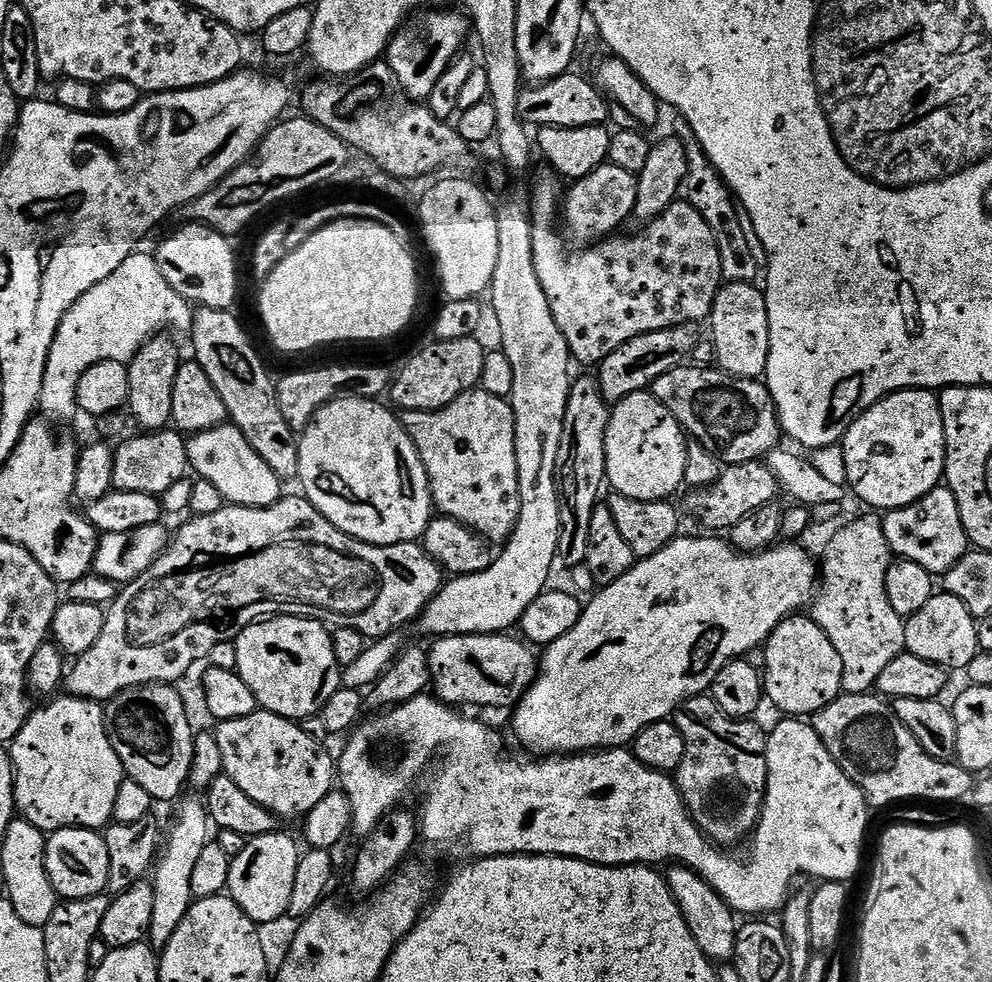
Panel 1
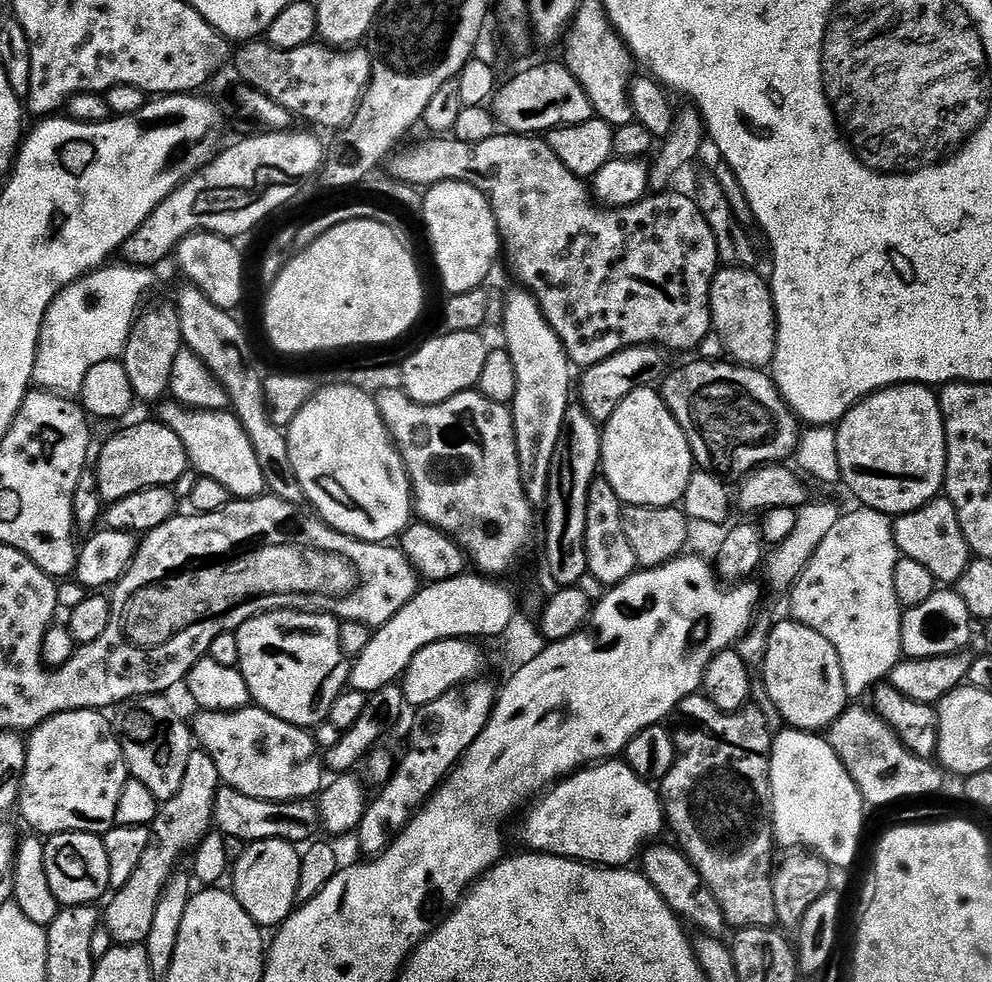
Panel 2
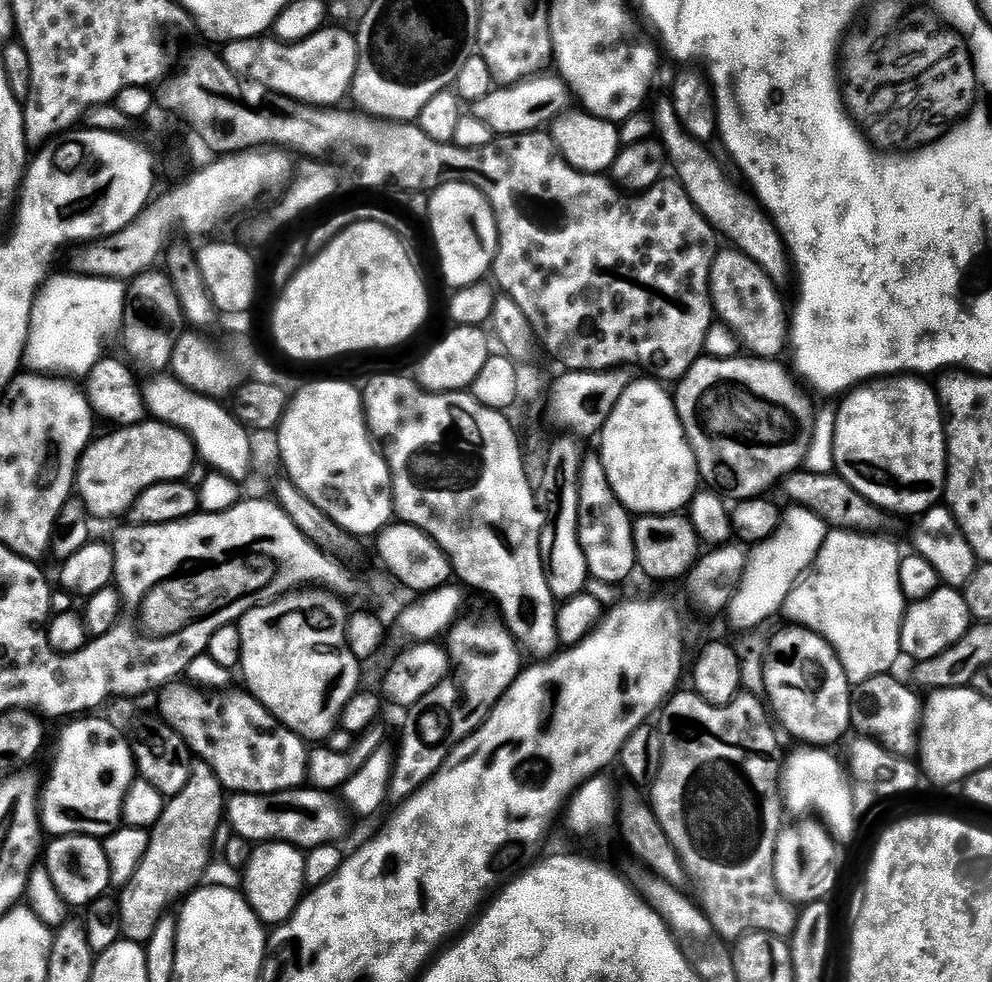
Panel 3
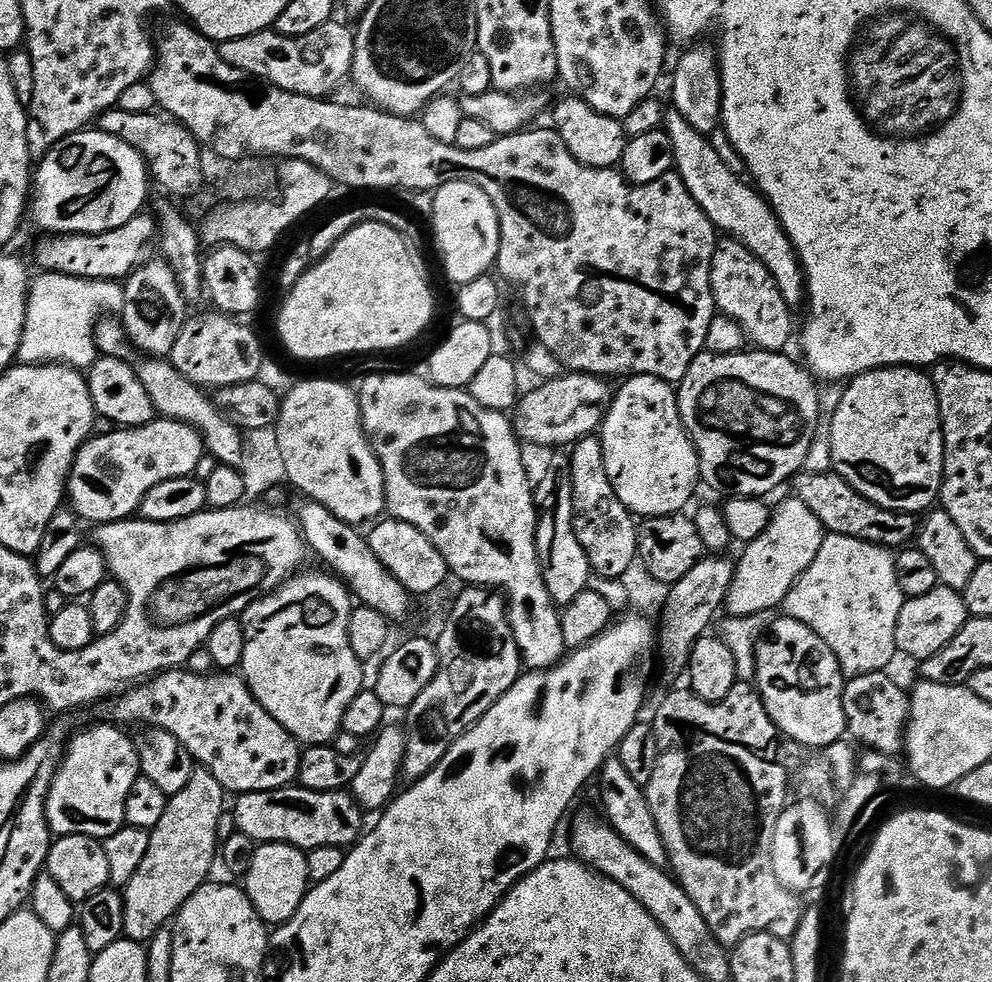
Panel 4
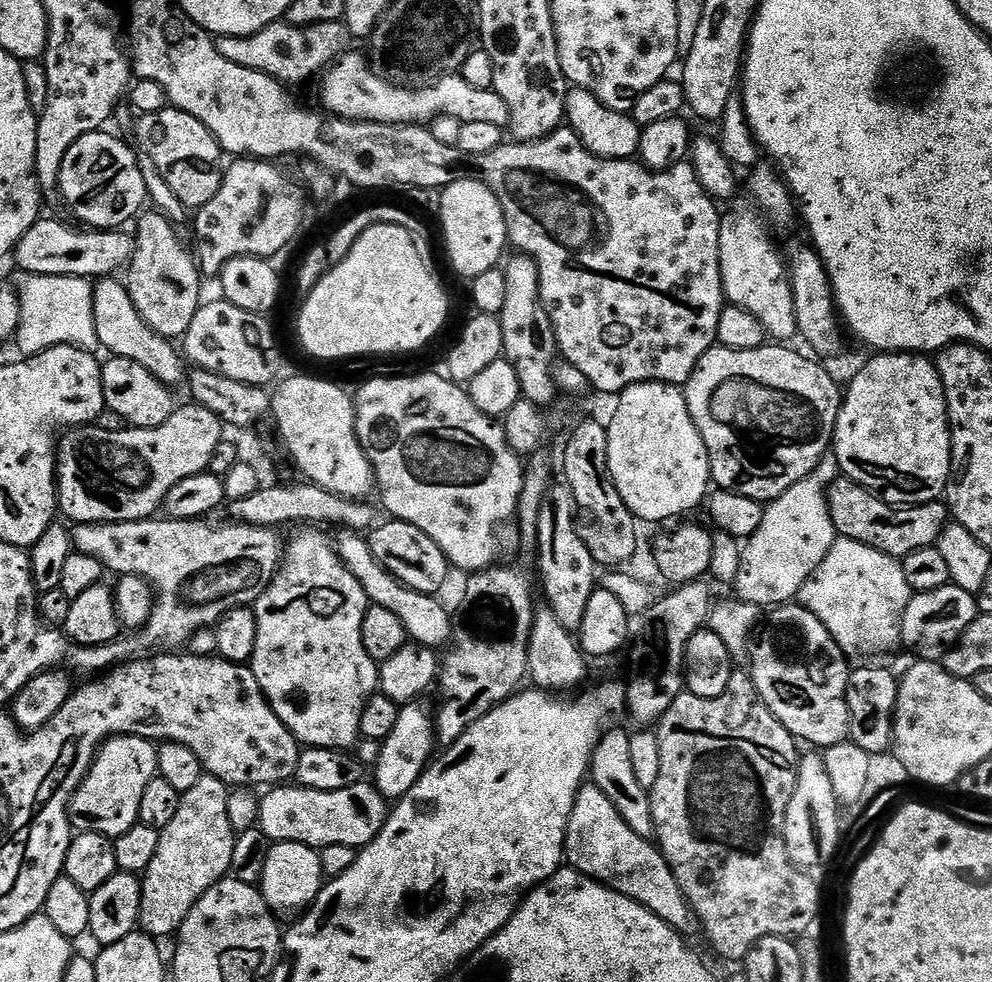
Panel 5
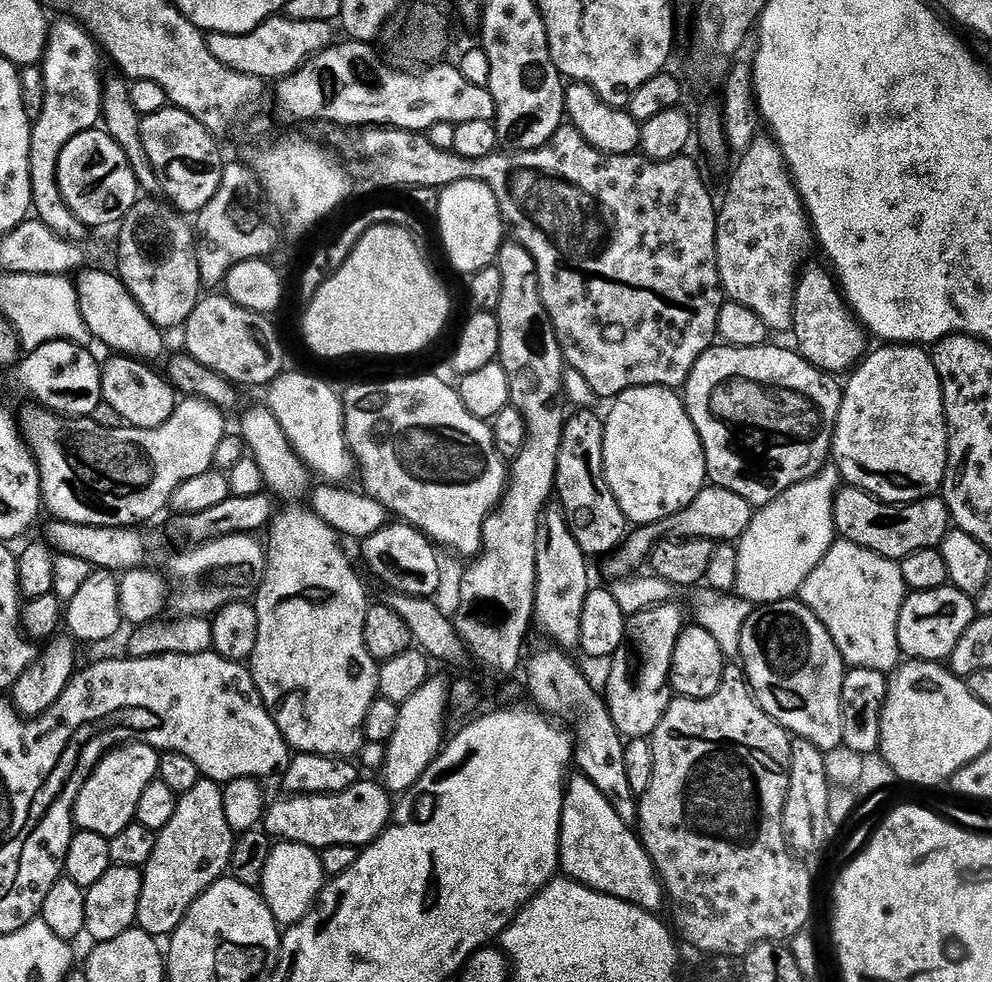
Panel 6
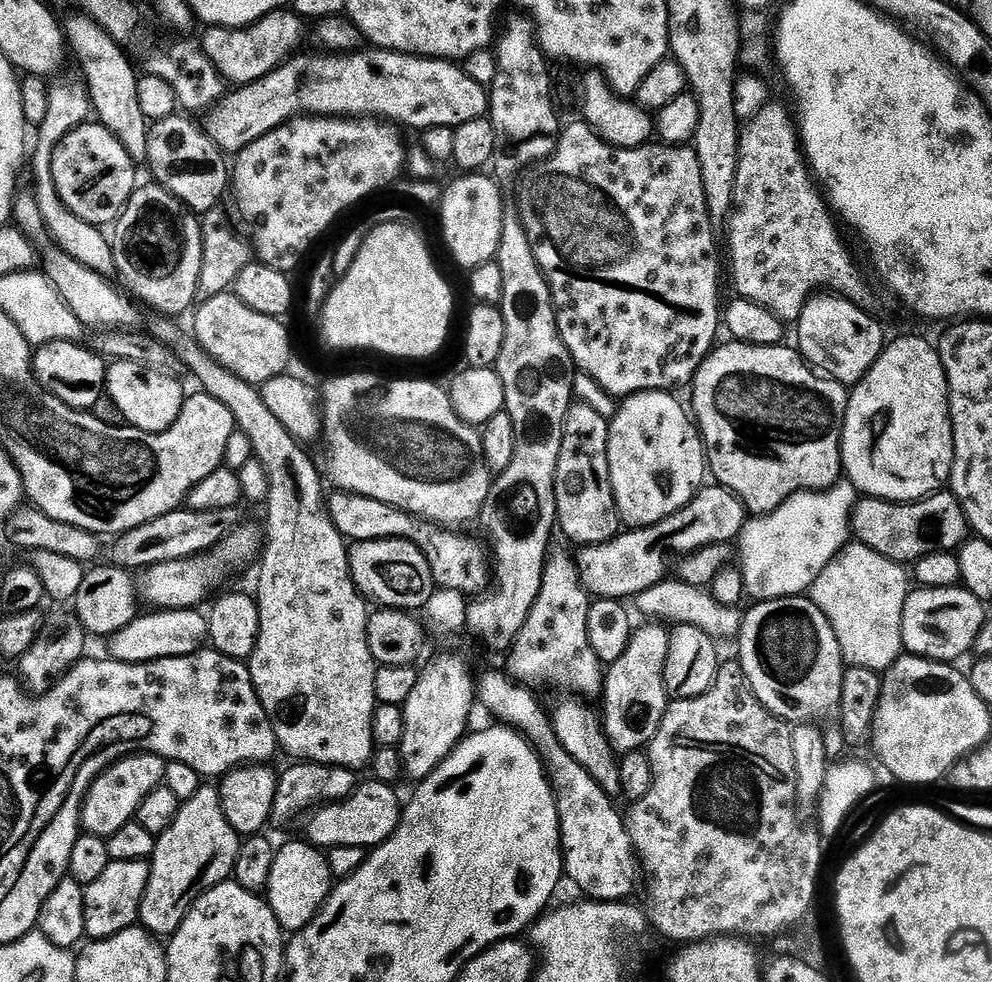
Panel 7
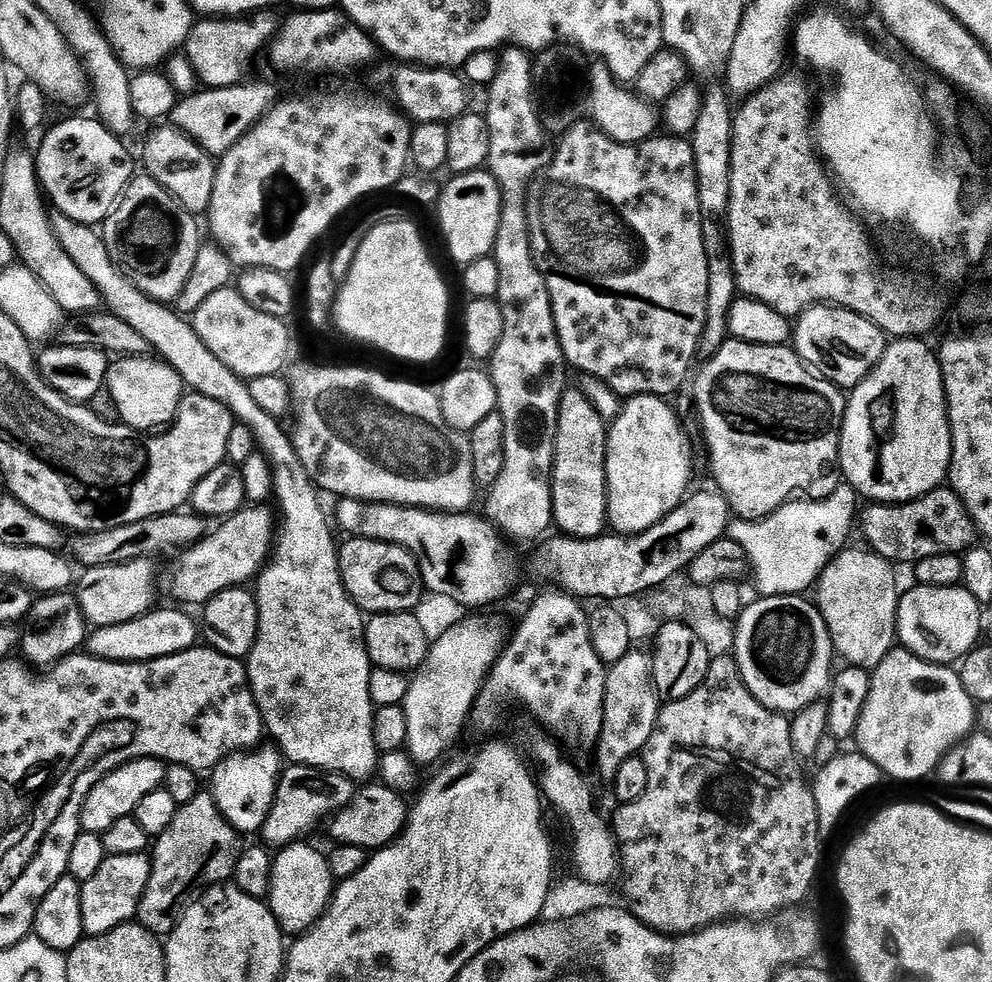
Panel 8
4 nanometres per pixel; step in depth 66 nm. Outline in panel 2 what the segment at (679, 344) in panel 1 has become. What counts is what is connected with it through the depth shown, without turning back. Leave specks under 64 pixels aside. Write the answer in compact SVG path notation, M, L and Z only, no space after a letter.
M639 344L590 366L581 375L584 377L581 380L579 377L578 380L578 396L580 392L581 398L584 399L581 400L583 407L587 408L597 424L603 426L610 418L610 414L614 414L614 410L618 410L618 406L622 402L622 398L626 398L626 394L663 381L670 368L668 356L669 353L657 345Z

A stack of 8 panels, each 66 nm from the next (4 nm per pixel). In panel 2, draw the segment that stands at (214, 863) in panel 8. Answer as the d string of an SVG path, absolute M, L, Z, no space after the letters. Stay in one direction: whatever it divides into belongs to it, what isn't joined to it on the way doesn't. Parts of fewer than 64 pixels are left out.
M193 750L190 762L186 762L186 778L182 778L178 794L161 803L160 812L150 826L152 841L146 854L142 854L142 862L138 862L138 870L130 874L130 882L126 882L126 886L111 893L107 901L108 909L103 909L103 927L108 929L117 945L143 945L147 941L150 926L154 926L154 910L158 910L158 898L164 885L174 875L174 869L177 867L175 864L184 855L188 856L199 847L203 837L213 827L212 811L220 787L222 781L218 774L218 766L214 766L214 758L210 758L210 754L202 750Z

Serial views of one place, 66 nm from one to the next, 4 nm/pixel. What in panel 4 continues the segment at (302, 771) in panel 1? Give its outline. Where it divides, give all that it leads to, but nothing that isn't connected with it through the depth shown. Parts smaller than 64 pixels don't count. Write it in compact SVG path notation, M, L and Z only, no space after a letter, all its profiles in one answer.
M196 670L189 671L161 672L159 676L153 676L129 687L119 697L121 700L116 704L117 718L125 720L128 724L161 728L174 734L174 738L178 738L178 742L182 742L182 746L186 746L193 761L197 765L203 766L210 774L214 774L214 778L218 778L225 793L269 792L289 787L300 775L302 748L296 737L288 733L252 697L251 690L239 675L218 674L222 676L214 676L215 674L204 675Z

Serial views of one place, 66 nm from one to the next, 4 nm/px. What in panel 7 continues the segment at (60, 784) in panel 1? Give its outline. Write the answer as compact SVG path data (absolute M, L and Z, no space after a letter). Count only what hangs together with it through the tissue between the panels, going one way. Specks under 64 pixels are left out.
M129 754L111 764L96 777L84 793L80 810L80 822L85 833L109 837L114 830L133 823L142 798L155 788L161 787L166 761L151 754Z

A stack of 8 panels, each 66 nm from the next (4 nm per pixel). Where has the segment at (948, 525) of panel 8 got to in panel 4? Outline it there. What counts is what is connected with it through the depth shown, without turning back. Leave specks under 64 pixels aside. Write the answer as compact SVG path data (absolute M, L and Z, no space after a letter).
M835 471L816 472L813 476L800 474L795 477L795 495L820 519L820 523L834 536L849 536L871 544L881 544L889 550L900 550L911 545L918 536L918 520L910 512L892 512L879 508L870 498L858 494L850 482L837 476Z

